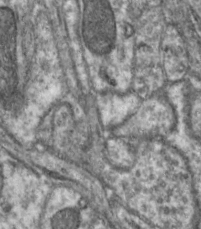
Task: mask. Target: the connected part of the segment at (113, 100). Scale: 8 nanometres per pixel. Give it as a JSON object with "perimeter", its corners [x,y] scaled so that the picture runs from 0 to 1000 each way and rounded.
{"perimeter":[[[657,393],[622,410],[572,402],[473,406],[473,450],[512,559],[547,572],[622,533],[682,472],[706,432]]]}

